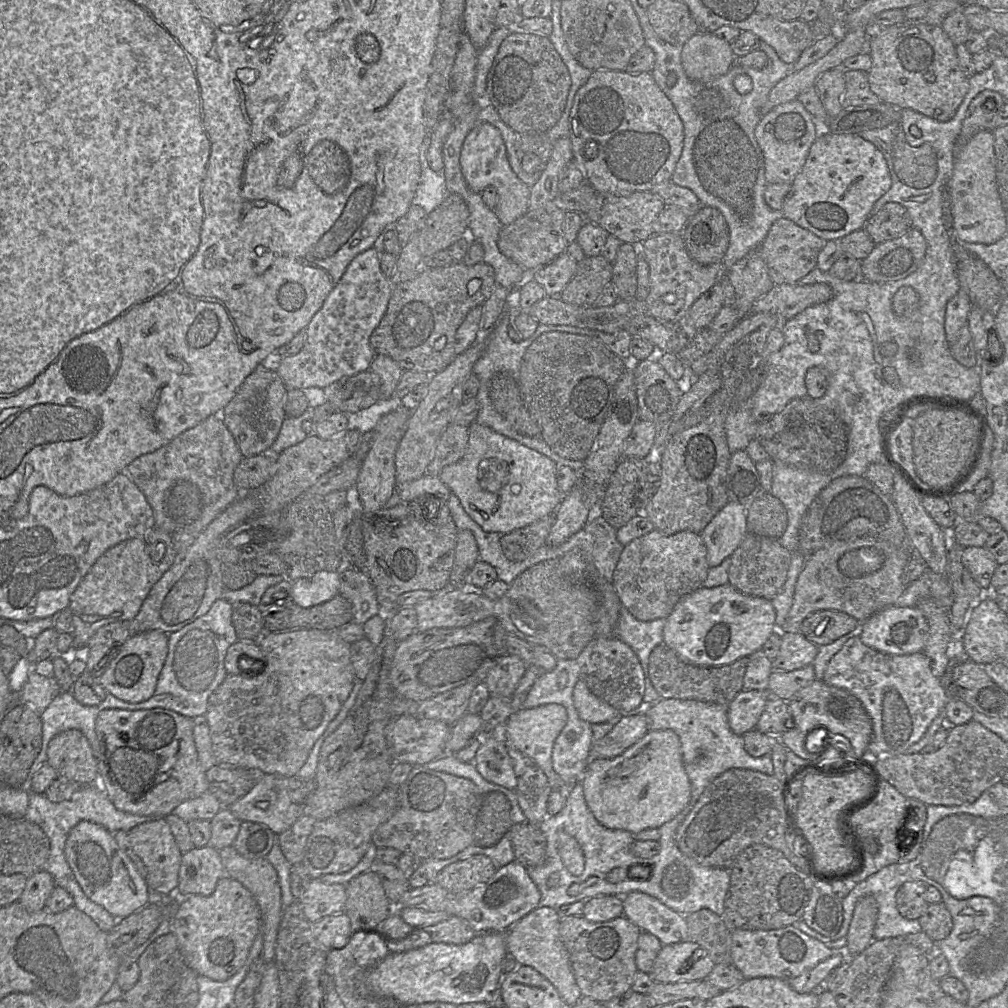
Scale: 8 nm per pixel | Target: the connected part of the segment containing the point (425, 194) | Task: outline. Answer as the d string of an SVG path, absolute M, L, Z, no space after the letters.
M429 135L425 137L421 147L421 176L412 199L412 204L422 207L426 215L438 207L450 194L443 171L433 171L427 161L428 144Z

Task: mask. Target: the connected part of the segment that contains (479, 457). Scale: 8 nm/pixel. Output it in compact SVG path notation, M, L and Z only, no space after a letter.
M474 421L469 427L468 446L463 457L442 469L440 480L455 494L466 513L486 532L510 533L553 514L563 494L557 485L558 465L547 456L507 438Z

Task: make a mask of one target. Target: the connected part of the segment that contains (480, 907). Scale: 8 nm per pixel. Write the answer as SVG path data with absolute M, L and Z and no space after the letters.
M516 861L499 867L485 883L462 894L452 894L437 883L428 883L405 892L398 906L418 907L423 910L443 911L465 919L477 933L506 932L517 921L539 907L540 892L528 875L527 869Z

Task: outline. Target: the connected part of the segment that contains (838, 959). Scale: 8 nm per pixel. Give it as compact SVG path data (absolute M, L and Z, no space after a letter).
M846 946L840 950L834 949L834 954L832 956L821 961L814 968L802 975L791 979L789 984L792 989L798 993L818 991L823 986L829 974L849 958L851 957L848 957Z

